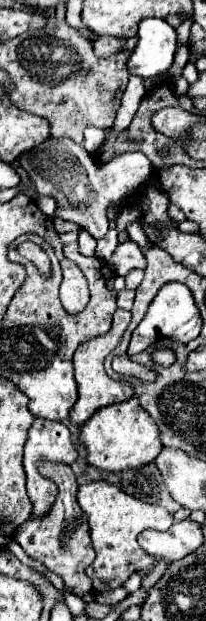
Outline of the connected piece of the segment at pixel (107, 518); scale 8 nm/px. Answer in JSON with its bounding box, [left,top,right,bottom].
[77,480,175,592]

